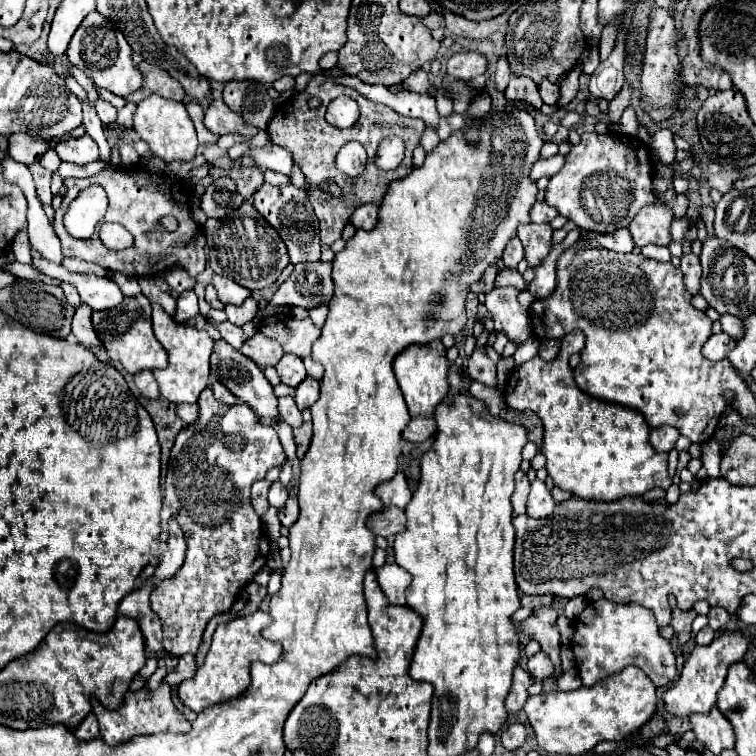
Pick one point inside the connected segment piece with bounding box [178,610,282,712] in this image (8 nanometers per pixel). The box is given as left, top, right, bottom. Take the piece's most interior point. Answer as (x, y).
(225, 674)

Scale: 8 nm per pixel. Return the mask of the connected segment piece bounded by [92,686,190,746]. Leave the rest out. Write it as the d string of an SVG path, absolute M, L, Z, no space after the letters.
M160 686L154 692L146 692L146 690L138 690L138 692L126 692L124 704L118 710L108 710L104 708L100 702L92 700L92 712L98 718L100 724L100 736L104 738L106 744L116 746L128 738L132 738L132 734L140 732L140 734L158 734L158 732L188 732L190 730L190 722L186 720L186 716L182 712L178 712L170 700L170 692Z

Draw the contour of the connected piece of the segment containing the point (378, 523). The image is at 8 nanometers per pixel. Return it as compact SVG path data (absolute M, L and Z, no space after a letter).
M386 506L380 512L372 514L366 522L366 526L376 534L376 536L384 536L384 538L392 538L398 532L406 530L406 518L404 518L404 510L402 508L394 508L394 506Z

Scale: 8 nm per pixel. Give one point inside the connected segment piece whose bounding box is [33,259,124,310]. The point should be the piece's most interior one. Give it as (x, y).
(99, 293)

